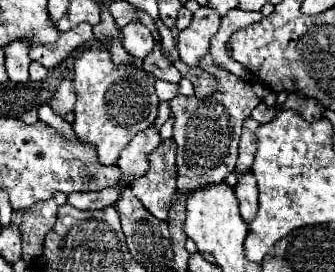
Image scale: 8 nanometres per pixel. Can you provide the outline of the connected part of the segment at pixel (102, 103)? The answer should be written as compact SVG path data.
M96 42L90 50L86 50L82 56L76 58L74 62L74 90L76 90L76 106L74 106L74 132L78 136L80 142L84 144L92 144L96 146L98 152L98 160L102 164L116 164L118 156L122 152L124 146L130 144L130 140L140 132L146 130L148 126L154 126L154 120L158 116L158 98L154 92L154 78L142 68L116 68L110 60L108 50Z

